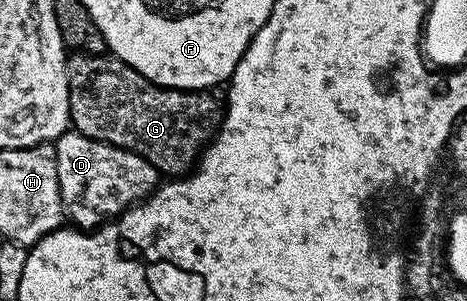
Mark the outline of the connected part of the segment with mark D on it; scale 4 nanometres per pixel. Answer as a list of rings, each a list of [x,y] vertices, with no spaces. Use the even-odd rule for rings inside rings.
[[[67,131],[57,138],[55,148],[61,205],[65,208],[65,217],[82,230],[93,231],[106,219],[116,219],[129,206],[144,201],[159,184],[158,171],[147,159],[102,141],[92,141],[82,133]],[[76,197],[86,197],[89,201],[97,197],[97,201],[77,205]]]

